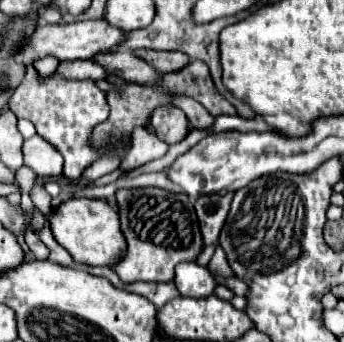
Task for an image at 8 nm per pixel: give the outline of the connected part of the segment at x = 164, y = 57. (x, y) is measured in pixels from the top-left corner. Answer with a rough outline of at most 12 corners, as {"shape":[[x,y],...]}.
{"shape":[[137,50],[157,72],[185,68],[191,58],[181,52]]}

